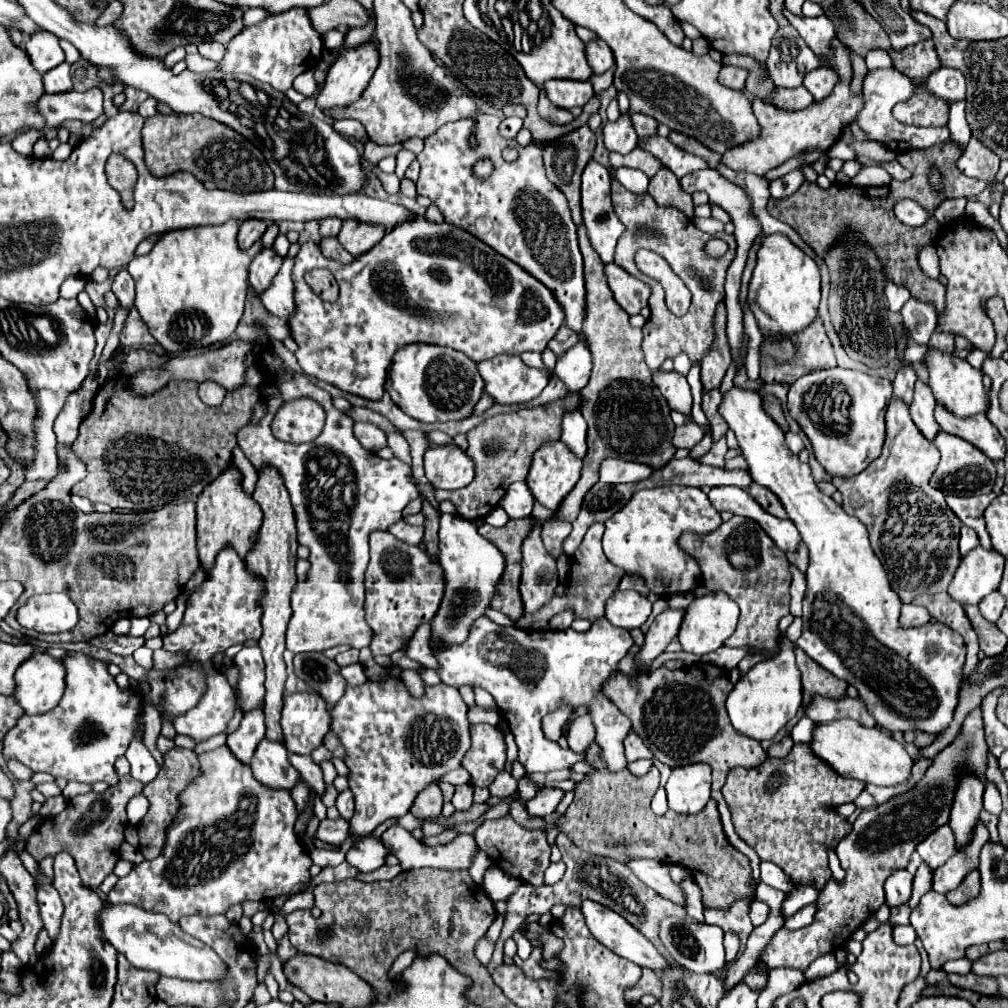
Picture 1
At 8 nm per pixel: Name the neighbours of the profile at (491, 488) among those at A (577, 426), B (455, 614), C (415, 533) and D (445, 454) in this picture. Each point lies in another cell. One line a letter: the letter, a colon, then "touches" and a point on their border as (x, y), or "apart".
A: touches (561, 423)
B: touches (464, 518)
C: apart
D: touches (465, 485)

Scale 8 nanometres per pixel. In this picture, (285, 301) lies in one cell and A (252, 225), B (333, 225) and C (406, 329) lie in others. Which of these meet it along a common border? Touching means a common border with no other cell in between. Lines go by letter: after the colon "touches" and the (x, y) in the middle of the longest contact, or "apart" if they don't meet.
A: apart
B: apart
C: touches (294, 290)

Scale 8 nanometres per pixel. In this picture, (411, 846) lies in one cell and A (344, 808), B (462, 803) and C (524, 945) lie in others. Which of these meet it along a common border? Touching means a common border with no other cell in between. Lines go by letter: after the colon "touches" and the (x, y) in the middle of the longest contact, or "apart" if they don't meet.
A: apart
B: apart
C: apart

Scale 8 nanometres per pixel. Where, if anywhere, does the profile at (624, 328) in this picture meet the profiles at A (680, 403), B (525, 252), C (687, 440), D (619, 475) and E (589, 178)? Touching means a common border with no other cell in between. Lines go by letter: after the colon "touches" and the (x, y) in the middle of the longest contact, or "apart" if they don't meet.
A: touches (660, 391)
B: touches (584, 305)
C: touches (673, 439)
D: touches (625, 460)
E: touches (597, 253)

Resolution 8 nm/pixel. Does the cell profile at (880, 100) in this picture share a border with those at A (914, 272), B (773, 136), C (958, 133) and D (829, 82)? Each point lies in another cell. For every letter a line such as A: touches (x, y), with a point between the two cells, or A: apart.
A: touches (923, 148)
B: touches (860, 108)
C: touches (949, 132)
D: apart

